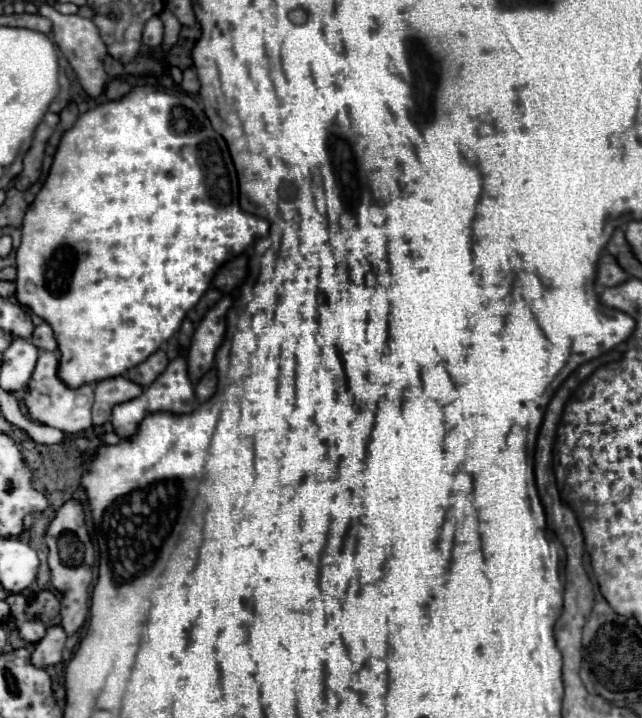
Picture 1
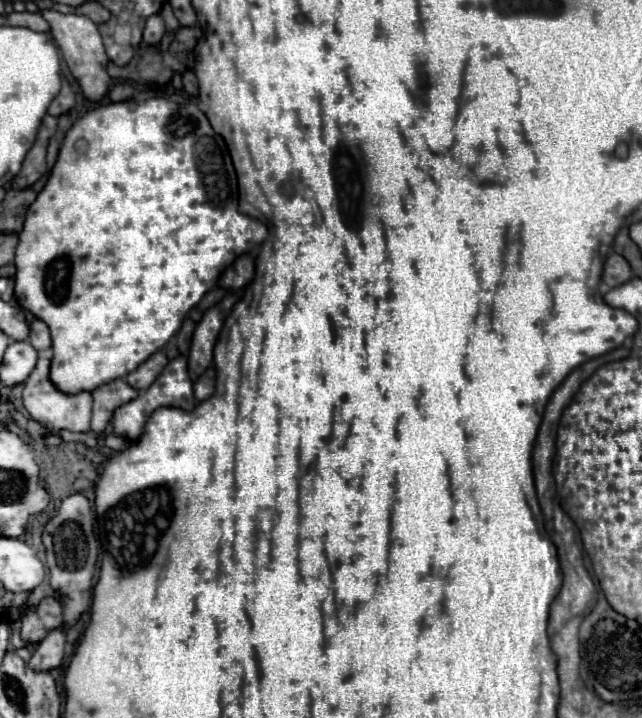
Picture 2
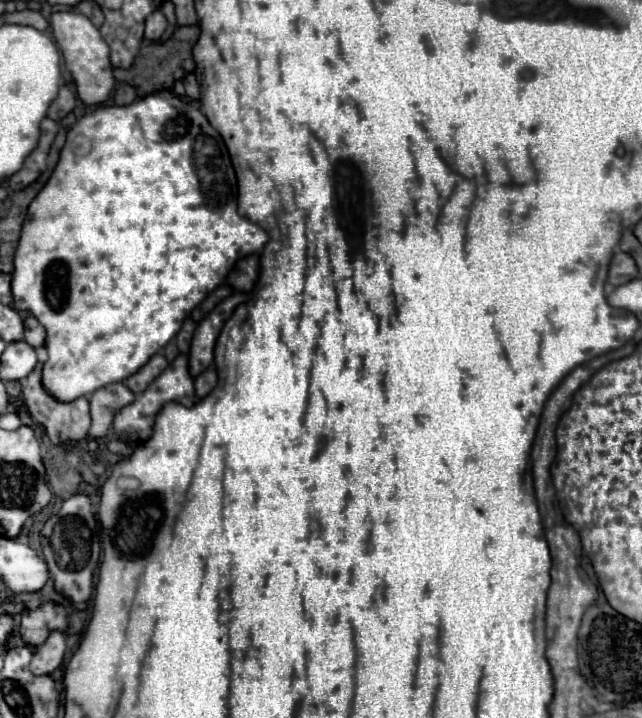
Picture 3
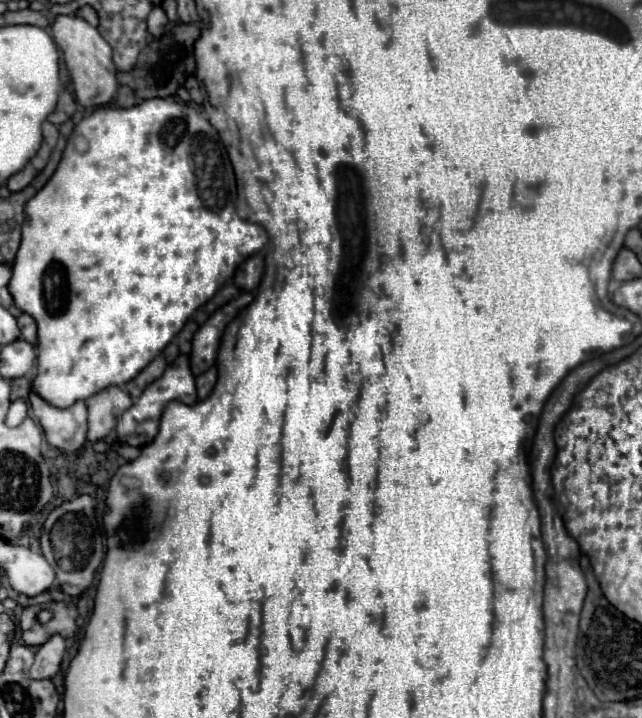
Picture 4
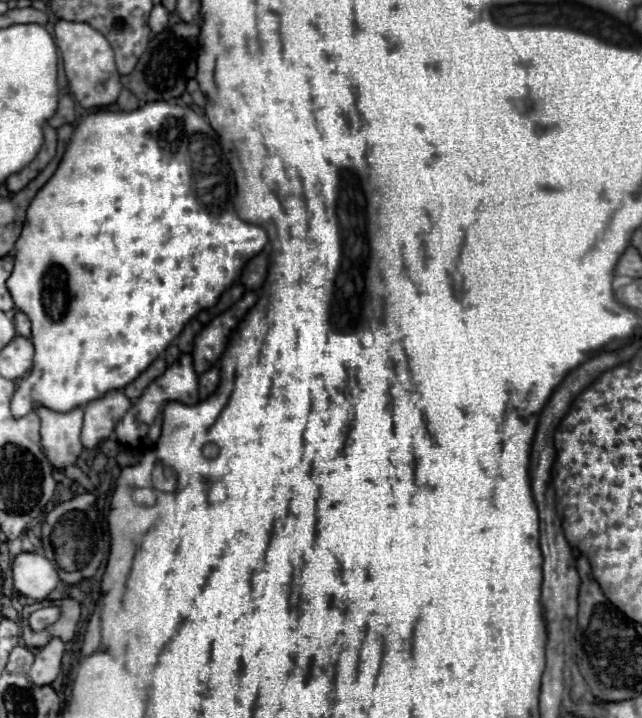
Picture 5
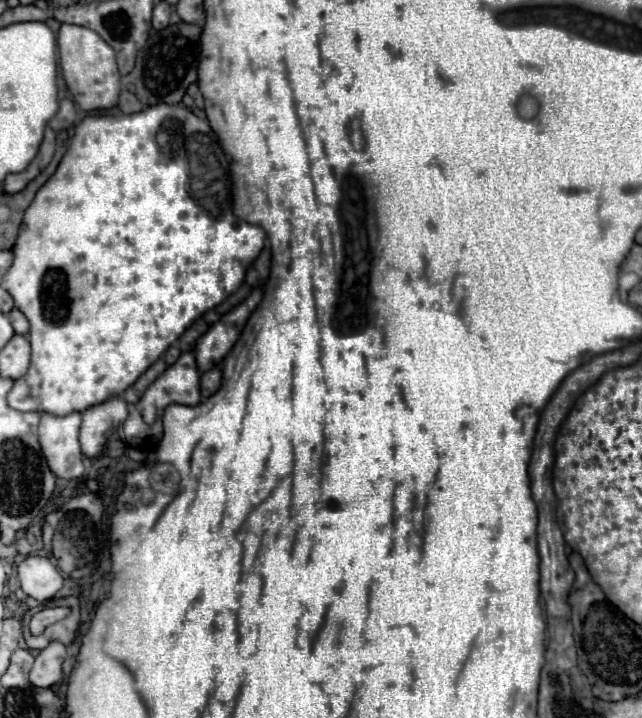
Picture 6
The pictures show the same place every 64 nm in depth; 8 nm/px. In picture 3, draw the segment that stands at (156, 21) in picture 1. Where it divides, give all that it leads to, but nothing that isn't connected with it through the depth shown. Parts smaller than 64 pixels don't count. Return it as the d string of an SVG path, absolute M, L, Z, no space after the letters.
M160 10L152 12L146 18L146 38L148 40L158 40L164 30L166 30L166 18L164 18L164 14Z

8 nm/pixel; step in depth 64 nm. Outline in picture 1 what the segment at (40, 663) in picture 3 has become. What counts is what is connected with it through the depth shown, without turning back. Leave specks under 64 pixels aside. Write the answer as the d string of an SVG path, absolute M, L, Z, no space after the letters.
M50 626L46 636L36 644L36 650L32 654L32 664L36 668L54 666L62 660L62 650L66 642L66 632L62 626Z

